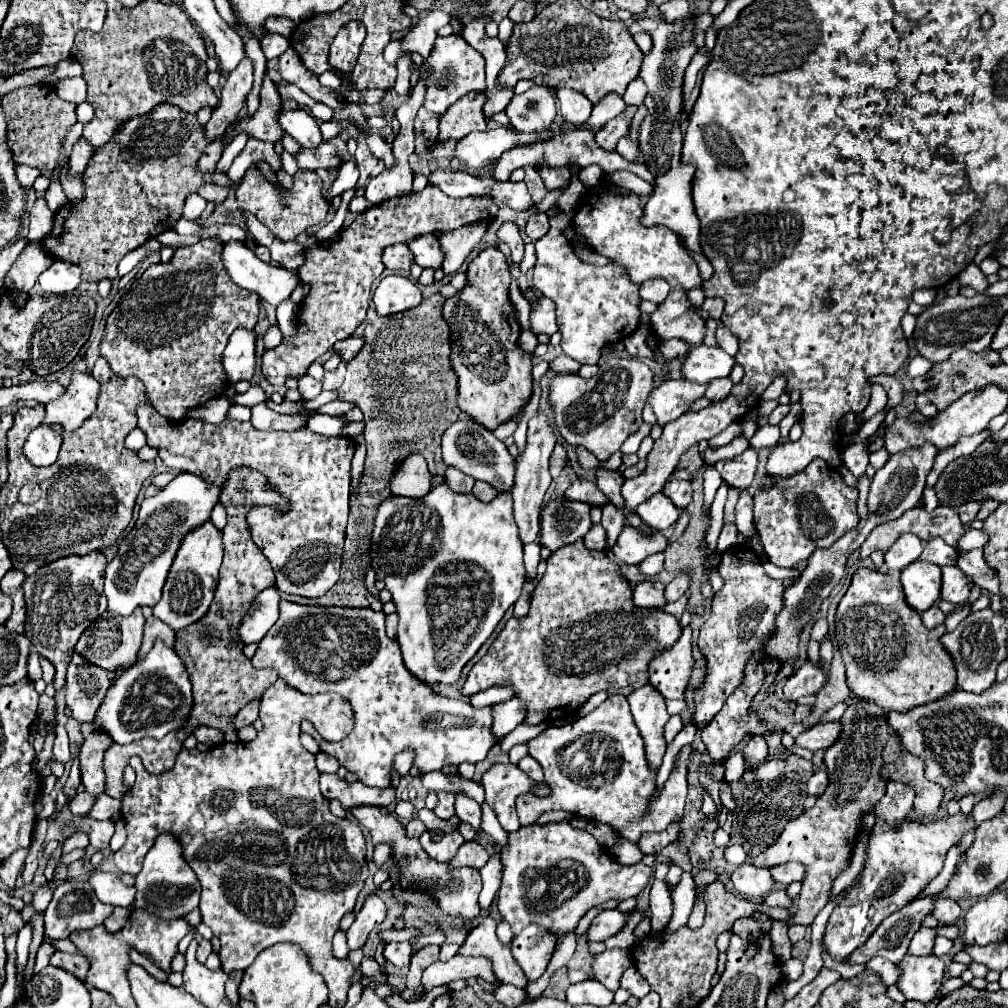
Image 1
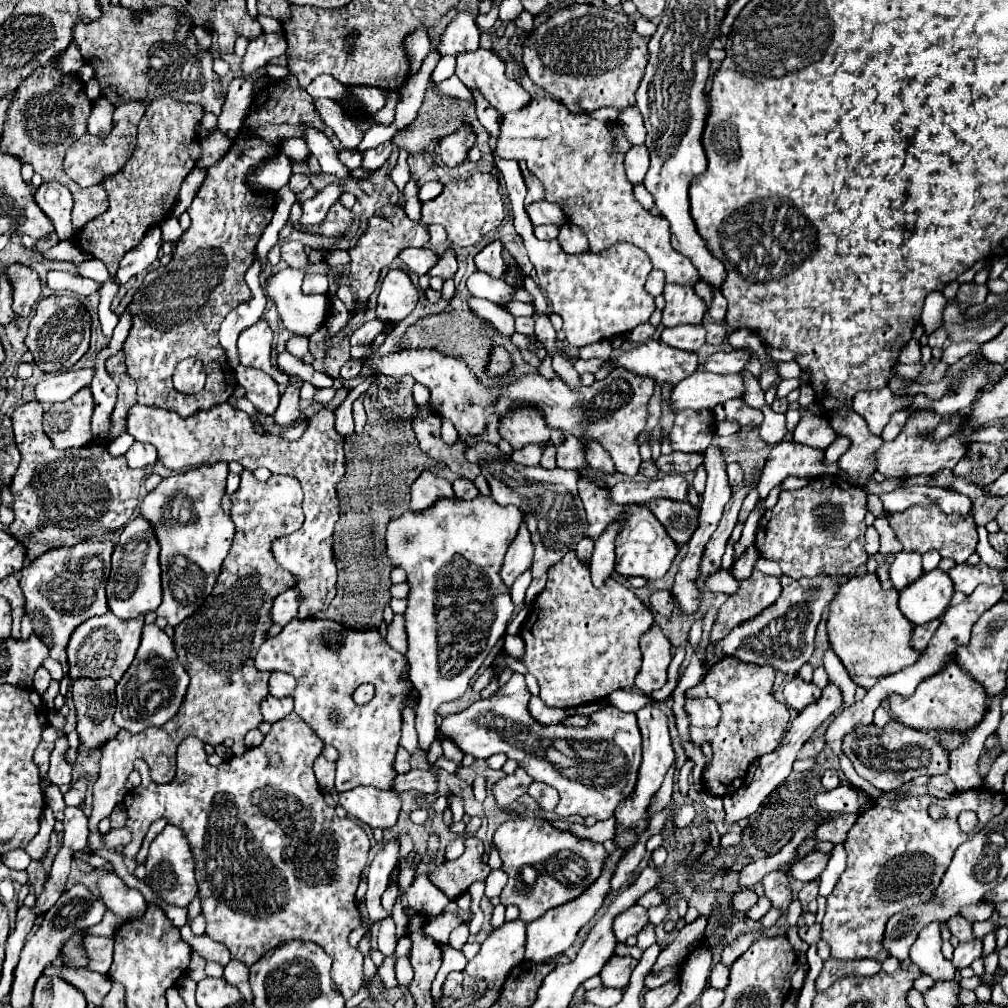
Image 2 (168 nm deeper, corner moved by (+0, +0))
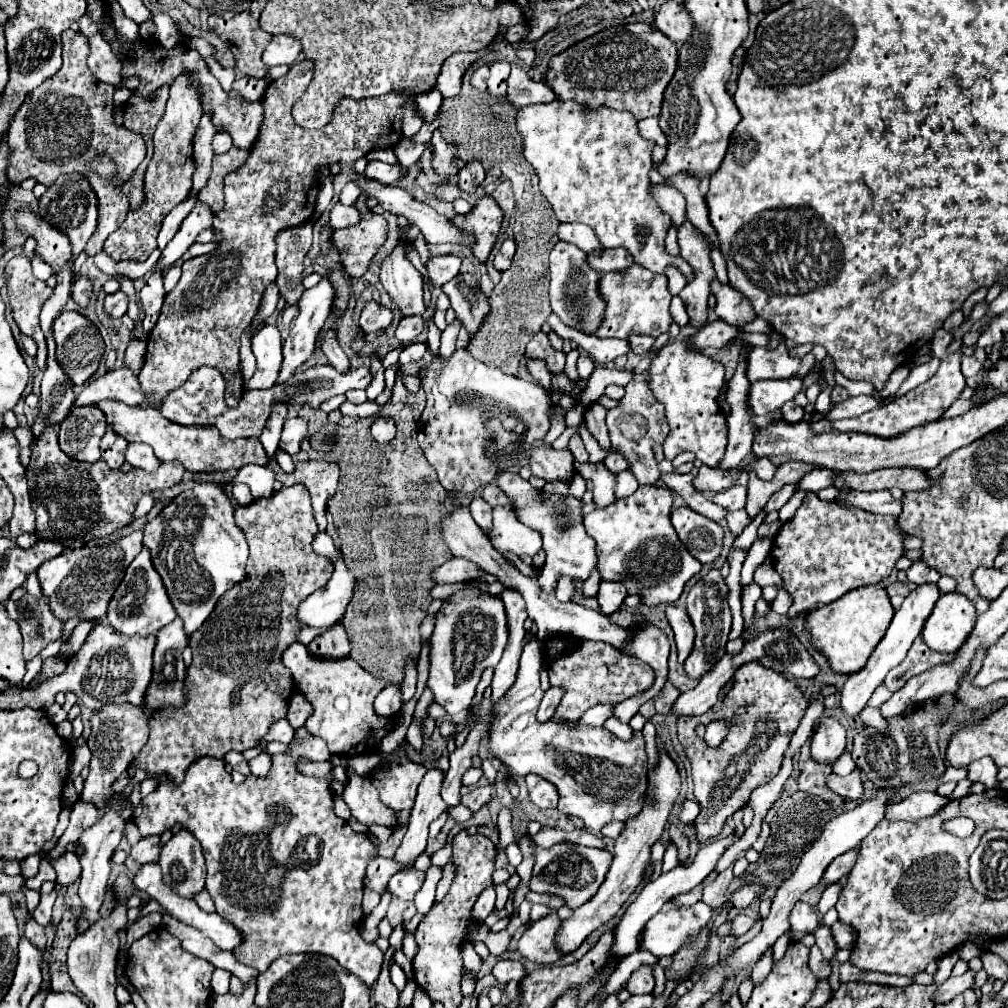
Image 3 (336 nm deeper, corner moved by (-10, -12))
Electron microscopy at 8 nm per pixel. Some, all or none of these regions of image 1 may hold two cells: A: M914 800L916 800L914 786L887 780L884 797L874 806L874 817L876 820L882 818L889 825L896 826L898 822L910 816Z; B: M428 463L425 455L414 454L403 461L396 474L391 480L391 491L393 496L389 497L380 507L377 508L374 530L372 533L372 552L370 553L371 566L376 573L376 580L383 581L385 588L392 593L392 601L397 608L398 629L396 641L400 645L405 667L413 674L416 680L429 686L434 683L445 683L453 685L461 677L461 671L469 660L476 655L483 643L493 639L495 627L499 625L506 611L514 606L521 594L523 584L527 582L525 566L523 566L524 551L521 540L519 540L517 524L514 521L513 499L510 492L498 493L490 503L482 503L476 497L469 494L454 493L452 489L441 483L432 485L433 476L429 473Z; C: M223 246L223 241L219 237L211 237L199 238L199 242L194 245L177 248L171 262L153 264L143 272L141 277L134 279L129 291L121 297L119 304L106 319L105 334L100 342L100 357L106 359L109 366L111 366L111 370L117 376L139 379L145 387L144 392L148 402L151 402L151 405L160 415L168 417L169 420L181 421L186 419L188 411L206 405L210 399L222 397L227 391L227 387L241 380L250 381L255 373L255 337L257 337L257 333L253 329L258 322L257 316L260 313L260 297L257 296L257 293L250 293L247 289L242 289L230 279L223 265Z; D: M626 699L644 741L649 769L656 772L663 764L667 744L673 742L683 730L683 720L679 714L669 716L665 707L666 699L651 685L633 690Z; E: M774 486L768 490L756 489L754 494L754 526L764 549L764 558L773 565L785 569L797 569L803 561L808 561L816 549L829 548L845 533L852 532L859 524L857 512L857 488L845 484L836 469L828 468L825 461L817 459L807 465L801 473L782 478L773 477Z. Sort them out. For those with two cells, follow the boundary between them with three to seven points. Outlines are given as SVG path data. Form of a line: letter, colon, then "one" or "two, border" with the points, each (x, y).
A: one
B: two, border (433, 485), (420, 498), (400, 495), (393, 496)
C: two, border (252, 330), (237, 327), (229, 335), (224, 346), (221, 364), (231, 384)
D: two, border (670, 716), (663, 727), (663, 735), (668, 742)
E: one

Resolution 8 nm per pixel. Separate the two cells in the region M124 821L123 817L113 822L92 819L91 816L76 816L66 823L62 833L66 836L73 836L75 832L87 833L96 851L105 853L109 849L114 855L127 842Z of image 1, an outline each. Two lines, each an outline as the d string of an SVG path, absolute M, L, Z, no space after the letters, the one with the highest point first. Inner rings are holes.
M76 816L66 823L62 833L73 836L75 832L87 833L91 846L95 847L96 851L105 853L115 833L115 824L110 820L92 819L91 816Z
M121 817L113 822L115 824L115 833L113 833L114 835L111 837L111 841L109 841L108 848L113 855L127 842L127 828L125 828L124 821L123 817Z

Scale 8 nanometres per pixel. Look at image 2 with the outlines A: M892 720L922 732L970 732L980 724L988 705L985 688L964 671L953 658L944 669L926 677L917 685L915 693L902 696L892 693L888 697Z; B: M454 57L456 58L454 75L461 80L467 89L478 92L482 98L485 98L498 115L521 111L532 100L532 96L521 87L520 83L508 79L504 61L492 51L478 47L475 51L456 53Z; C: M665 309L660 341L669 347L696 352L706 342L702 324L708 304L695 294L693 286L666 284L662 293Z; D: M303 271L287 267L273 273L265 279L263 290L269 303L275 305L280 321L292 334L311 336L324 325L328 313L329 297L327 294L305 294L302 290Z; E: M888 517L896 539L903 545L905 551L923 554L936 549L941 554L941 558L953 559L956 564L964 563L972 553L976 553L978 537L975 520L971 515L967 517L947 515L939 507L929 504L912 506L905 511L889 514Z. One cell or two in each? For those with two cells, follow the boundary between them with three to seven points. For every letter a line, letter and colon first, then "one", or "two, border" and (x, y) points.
A: one
B: one
C: two, border (701, 324), (676, 324), (666, 328)
D: one
E: one

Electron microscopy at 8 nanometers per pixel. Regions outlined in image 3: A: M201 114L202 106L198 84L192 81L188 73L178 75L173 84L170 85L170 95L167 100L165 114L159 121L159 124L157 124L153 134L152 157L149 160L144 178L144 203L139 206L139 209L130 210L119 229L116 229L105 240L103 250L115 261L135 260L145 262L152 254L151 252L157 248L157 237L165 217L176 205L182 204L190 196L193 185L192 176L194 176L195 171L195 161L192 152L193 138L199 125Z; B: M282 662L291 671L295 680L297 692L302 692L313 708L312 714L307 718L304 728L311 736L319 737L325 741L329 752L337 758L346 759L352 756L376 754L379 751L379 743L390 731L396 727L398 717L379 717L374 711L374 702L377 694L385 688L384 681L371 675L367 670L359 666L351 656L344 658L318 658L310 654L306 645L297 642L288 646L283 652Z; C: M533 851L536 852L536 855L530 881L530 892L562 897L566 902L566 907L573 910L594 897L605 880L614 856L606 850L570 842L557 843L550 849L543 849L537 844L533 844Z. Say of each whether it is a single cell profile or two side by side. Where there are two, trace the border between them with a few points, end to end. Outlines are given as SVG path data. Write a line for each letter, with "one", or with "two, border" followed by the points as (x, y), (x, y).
A: one
B: one
C: one

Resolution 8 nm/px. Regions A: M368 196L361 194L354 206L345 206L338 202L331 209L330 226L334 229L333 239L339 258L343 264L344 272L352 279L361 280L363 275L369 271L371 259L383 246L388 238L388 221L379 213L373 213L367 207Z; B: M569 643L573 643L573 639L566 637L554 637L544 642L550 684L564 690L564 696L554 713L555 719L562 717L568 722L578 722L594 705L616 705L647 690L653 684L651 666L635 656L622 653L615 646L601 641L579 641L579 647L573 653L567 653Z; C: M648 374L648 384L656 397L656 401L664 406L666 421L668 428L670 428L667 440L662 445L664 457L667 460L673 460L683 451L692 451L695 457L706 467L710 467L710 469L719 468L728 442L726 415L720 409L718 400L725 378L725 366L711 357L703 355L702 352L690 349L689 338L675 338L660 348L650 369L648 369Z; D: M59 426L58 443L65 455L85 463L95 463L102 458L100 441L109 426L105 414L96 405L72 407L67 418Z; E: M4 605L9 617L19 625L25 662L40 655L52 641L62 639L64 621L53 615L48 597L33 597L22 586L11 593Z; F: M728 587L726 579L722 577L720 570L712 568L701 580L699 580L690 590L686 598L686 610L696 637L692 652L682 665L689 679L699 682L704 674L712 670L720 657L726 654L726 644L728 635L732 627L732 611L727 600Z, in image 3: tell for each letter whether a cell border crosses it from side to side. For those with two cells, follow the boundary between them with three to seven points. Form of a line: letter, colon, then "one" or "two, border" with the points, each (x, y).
A: two, border (354, 205), (361, 214), (361, 218), (355, 224), (338, 228), (335, 231)
B: one
C: one
D: one
E: one
F: one

